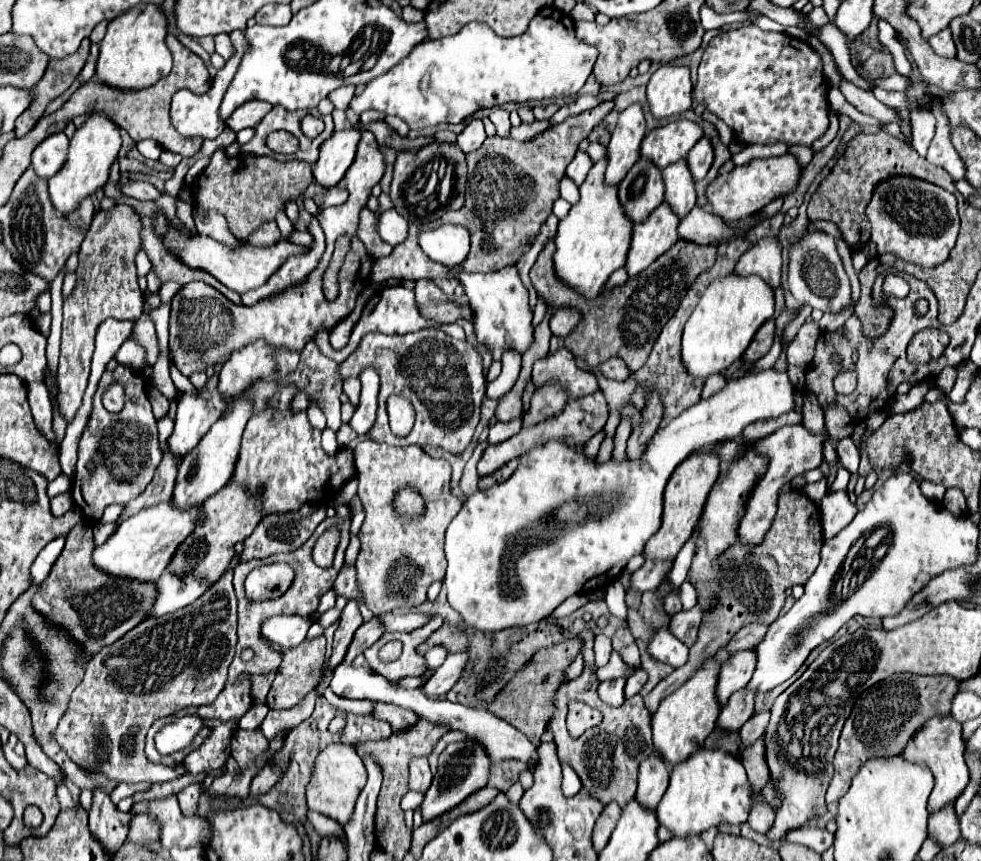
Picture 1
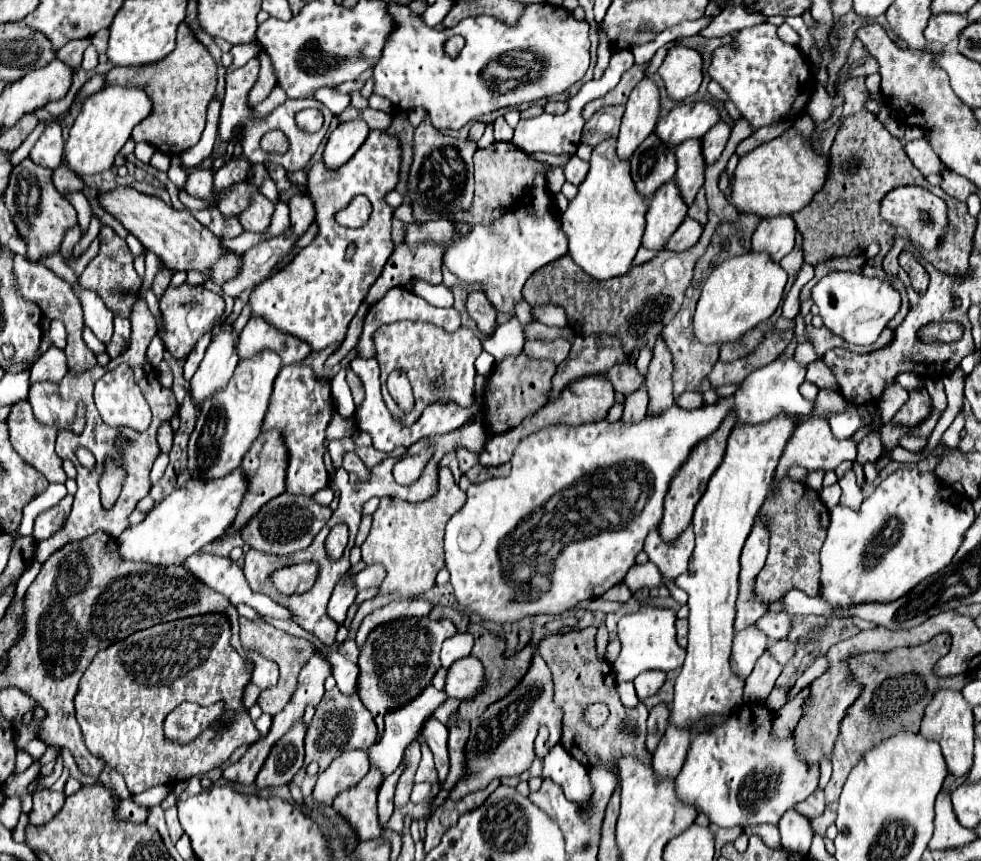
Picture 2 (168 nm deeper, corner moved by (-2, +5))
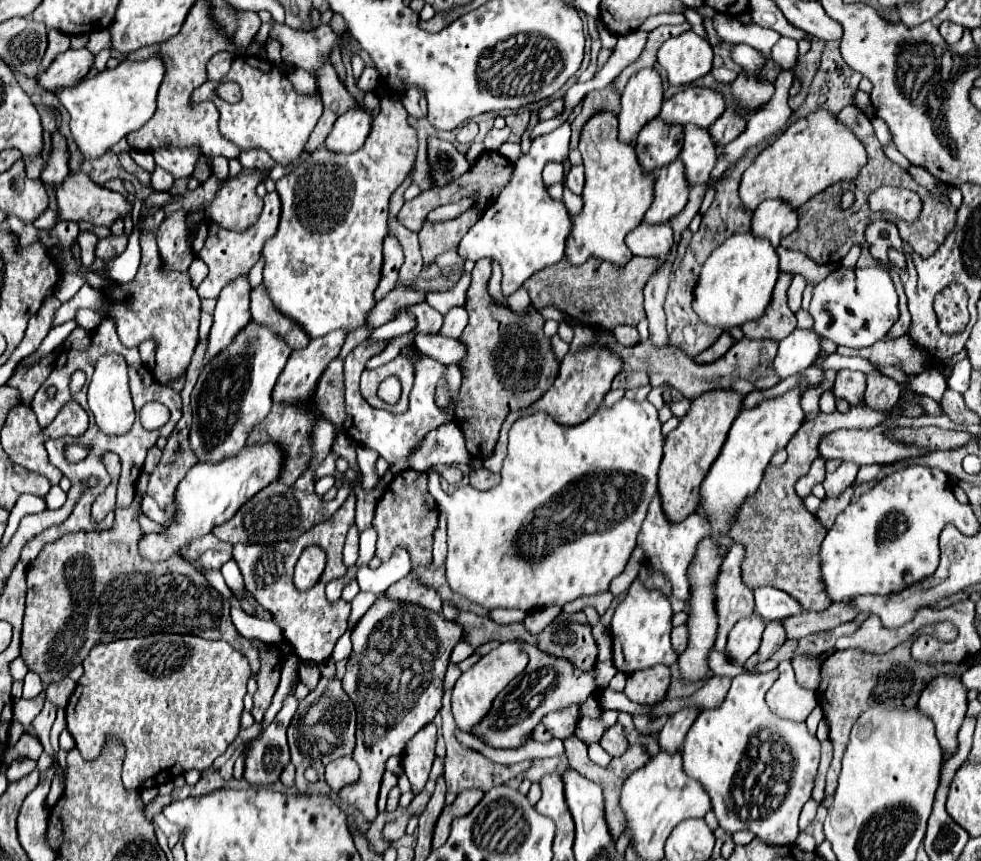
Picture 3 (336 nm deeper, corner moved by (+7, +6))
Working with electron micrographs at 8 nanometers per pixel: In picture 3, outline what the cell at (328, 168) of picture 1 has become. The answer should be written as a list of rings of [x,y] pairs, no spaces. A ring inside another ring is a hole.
[[[365,107],[349,109],[335,121],[333,131],[325,141],[325,147],[333,153],[357,151],[365,143],[367,135],[371,133],[371,123],[373,123],[373,115],[369,109]]]

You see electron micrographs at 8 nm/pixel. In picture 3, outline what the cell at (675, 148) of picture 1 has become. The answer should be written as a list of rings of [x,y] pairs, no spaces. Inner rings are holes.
[[[687,87],[663,103],[659,117],[677,125],[713,125],[725,111],[725,97],[707,87]]]

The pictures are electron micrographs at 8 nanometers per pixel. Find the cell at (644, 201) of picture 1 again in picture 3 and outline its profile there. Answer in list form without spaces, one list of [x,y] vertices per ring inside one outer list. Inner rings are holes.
[[[655,117],[639,131],[635,151],[643,169],[655,171],[675,161],[679,157],[681,145],[683,145],[683,127],[665,125],[665,121],[659,121],[659,117]]]

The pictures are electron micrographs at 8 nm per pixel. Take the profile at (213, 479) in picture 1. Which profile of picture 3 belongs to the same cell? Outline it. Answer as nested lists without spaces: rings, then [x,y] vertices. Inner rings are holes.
[[[249,321],[235,341],[203,367],[191,393],[193,425],[189,435],[199,461],[221,461],[245,447],[249,431],[271,411],[271,393],[289,355],[291,349],[281,337],[275,337],[265,325]]]

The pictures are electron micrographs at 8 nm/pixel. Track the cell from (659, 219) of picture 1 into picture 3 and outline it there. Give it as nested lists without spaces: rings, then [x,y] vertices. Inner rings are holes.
[[[675,159],[673,163],[659,169],[655,181],[655,201],[645,213],[645,223],[657,225],[667,223],[667,219],[675,217],[685,205],[689,197],[689,185],[683,175],[683,161]]]

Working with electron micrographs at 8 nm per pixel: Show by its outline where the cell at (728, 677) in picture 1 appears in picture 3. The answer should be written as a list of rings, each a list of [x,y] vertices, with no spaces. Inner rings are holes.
[[[755,613],[751,617],[741,619],[729,633],[729,641],[727,641],[727,655],[743,665],[753,653],[757,653],[759,645],[761,645],[761,635],[763,635],[765,623],[763,619]]]

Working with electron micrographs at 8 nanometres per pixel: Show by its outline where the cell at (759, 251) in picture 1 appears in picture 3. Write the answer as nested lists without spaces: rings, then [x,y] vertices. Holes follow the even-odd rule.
[[[767,199],[755,209],[751,231],[757,237],[765,237],[775,247],[779,247],[779,241],[797,229],[797,223],[797,207],[791,207],[779,199]]]

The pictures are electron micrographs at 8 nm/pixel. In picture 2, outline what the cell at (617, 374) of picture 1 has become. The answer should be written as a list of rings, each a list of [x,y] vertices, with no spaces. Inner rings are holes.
[[[622,362],[622,364],[612,366],[612,370],[608,370],[604,374],[604,378],[610,384],[614,384],[614,390],[620,392],[620,394],[630,394],[630,392],[638,390],[642,386],[642,382],[644,382],[644,378],[636,370],[636,366],[628,364],[628,362]]]

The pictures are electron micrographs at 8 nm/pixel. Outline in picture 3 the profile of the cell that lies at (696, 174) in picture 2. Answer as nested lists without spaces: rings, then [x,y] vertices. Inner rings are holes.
[[[685,125],[685,143],[681,151],[689,185],[703,185],[717,163],[717,143],[707,129]]]

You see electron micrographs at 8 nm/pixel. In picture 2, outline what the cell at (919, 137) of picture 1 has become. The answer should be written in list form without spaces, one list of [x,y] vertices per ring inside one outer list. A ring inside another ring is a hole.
[[[928,140],[906,142],[906,152],[912,158],[912,162],[922,170],[924,176],[928,176],[928,174],[942,174],[946,170],[946,164],[938,158],[938,154],[928,144]]]

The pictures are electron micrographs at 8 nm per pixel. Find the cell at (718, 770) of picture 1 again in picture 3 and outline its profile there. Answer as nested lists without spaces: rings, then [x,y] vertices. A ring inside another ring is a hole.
[[[779,671],[737,675],[725,701],[715,709],[703,711],[691,725],[683,743],[683,765],[685,773],[693,779],[699,779],[705,791],[711,795],[713,813],[725,831],[735,833],[739,829],[749,829],[769,845],[791,845],[799,835],[797,819],[801,807],[811,799],[821,757],[821,743],[807,731],[805,723],[783,719],[767,707],[765,693],[771,689],[777,677]]]

